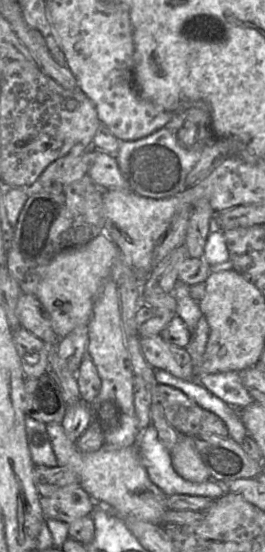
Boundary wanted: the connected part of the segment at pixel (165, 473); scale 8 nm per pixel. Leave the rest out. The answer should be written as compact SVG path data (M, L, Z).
M151 424L137 433L137 447L150 480L167 496L186 494L216 500L228 492L213 479L194 483L178 475L172 466L170 451L159 440L157 430Z

